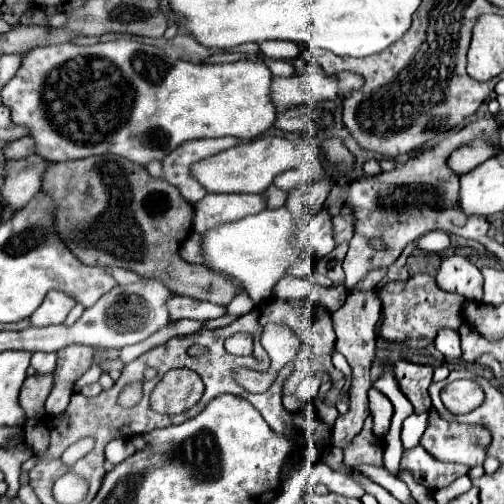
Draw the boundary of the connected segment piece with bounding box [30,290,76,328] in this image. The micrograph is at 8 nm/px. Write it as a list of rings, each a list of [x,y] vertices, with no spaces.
[[[48,292],[44,302],[38,306],[38,310],[30,316],[32,326],[50,326],[50,324],[62,324],[68,316],[68,312],[74,308],[74,300],[62,292]]]

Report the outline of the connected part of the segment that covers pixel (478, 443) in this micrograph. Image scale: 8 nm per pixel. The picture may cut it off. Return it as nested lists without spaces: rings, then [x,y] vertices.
[[[436,408],[430,410],[428,428],[424,430],[420,444],[442,462],[458,462],[468,466],[480,466],[486,458],[486,448],[492,442],[492,432],[482,424],[460,424],[440,418]]]

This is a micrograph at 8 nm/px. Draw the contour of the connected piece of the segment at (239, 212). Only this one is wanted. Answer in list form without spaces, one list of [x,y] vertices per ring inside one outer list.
[[[206,194],[200,202],[194,204],[194,230],[204,234],[208,228],[216,228],[226,222],[236,222],[248,214],[258,214],[266,208],[262,194]]]

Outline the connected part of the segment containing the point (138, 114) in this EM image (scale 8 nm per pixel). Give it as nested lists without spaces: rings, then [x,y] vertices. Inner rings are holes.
[[[114,40],[114,42],[98,42],[94,46],[76,46],[70,42],[64,44],[50,44],[34,48],[26,54],[22,66],[18,68],[16,76],[2,88],[2,102],[12,110],[14,124],[24,124],[30,128],[32,138],[36,140],[36,154],[40,154],[48,162],[64,162],[64,160],[78,160],[86,156],[98,156],[98,154],[116,154],[122,158],[128,158],[140,166],[148,164],[152,158],[162,160],[168,152],[178,148],[180,144],[194,140],[194,138],[220,138],[220,136],[234,136],[240,140],[254,140],[262,132],[266,132],[274,120],[276,120],[276,108],[270,98],[270,84],[272,84],[272,72],[268,66],[260,60],[244,58],[232,64],[192,64],[184,60],[170,60],[160,52],[156,46],[132,42],[132,40]]]

